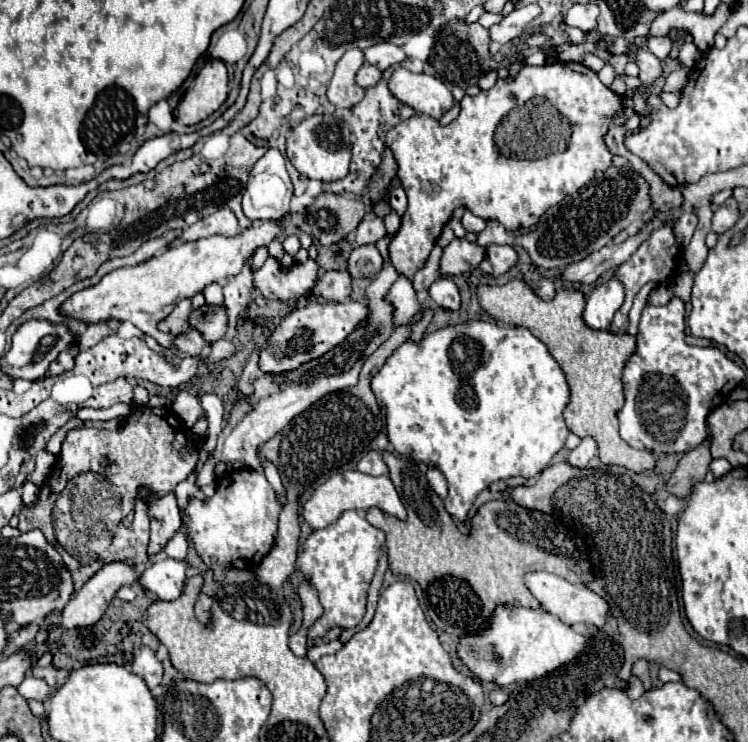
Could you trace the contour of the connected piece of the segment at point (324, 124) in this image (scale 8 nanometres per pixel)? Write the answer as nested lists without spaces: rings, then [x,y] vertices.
[[[314,114],[304,118],[288,136],[286,156],[300,174],[322,182],[336,182],[344,178],[350,166],[350,150],[342,144],[338,118],[330,114]]]

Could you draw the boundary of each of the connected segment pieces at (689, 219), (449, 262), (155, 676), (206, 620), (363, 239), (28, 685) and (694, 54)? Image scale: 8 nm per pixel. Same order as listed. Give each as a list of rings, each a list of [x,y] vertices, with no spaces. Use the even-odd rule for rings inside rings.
[[[682,212],[680,218],[674,222],[672,232],[674,232],[680,246],[684,246],[684,248],[688,246],[690,238],[692,238],[692,234],[696,230],[696,224],[698,224],[698,218],[696,218],[694,212]]]
[[[454,238],[442,252],[440,272],[442,274],[464,274],[484,260],[484,248],[468,242],[466,238]]]
[[[142,648],[132,662],[132,672],[144,678],[148,688],[154,688],[162,682],[162,664],[156,660],[154,652],[150,648]]]
[[[198,594],[198,598],[196,598],[196,606],[194,606],[194,614],[196,614],[196,618],[198,618],[198,622],[200,624],[204,624],[204,626],[208,626],[210,624],[210,620],[212,620],[212,596],[206,596],[206,594]]]
[[[366,214],[362,218],[362,222],[356,228],[356,244],[374,244],[380,238],[386,236],[386,228],[384,228],[384,220],[378,218],[376,214]]]
[[[26,676],[16,690],[18,690],[26,700],[34,698],[34,700],[40,700],[40,702],[44,702],[46,698],[50,698],[50,694],[52,694],[52,688],[50,688],[44,680],[38,680],[38,678],[34,678],[34,676]]]
[[[692,42],[690,44],[682,44],[682,48],[680,48],[680,62],[682,64],[686,64],[688,68],[692,68],[696,64],[698,56],[700,56],[700,52],[698,52],[698,48]]]

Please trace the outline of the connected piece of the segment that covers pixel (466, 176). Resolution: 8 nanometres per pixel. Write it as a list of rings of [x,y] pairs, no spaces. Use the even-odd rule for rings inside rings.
[[[580,62],[524,66],[516,80],[508,82],[500,78],[494,88],[482,90],[476,96],[464,96],[460,106],[458,118],[446,126],[440,126],[438,120],[430,116],[412,116],[394,126],[386,136],[386,146],[394,152],[398,178],[408,196],[408,210],[402,216],[398,234],[390,242],[390,260],[394,268],[408,278],[426,264],[444,224],[452,218],[454,208],[466,206],[484,220],[498,220],[510,232],[530,228],[548,208],[562,202],[568,194],[578,192],[598,170],[606,170],[612,164],[612,154],[604,146],[602,136],[606,134],[610,120],[620,112],[622,98],[606,88],[598,74]],[[514,108],[516,130],[512,130],[510,140],[504,138],[502,124]]]

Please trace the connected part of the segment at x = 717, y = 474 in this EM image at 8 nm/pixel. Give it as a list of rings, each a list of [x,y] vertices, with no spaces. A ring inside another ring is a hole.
[[[716,458],[716,460],[710,462],[710,472],[714,474],[714,478],[722,478],[722,476],[728,474],[730,470],[732,470],[732,466],[730,466],[730,462],[724,460],[724,458]]]

